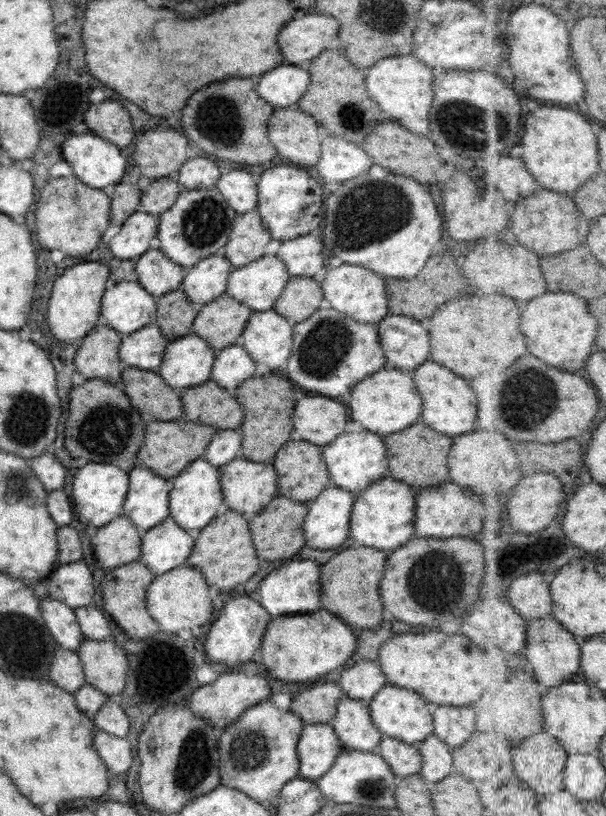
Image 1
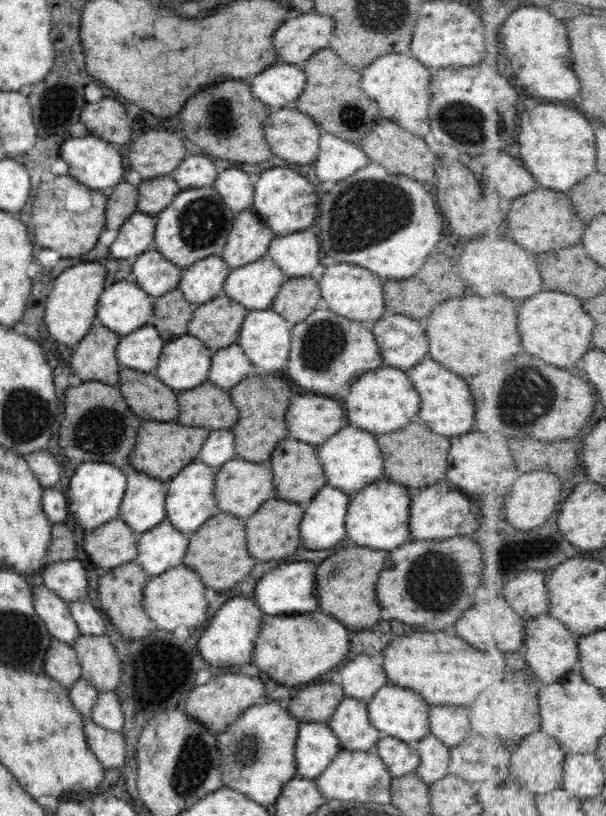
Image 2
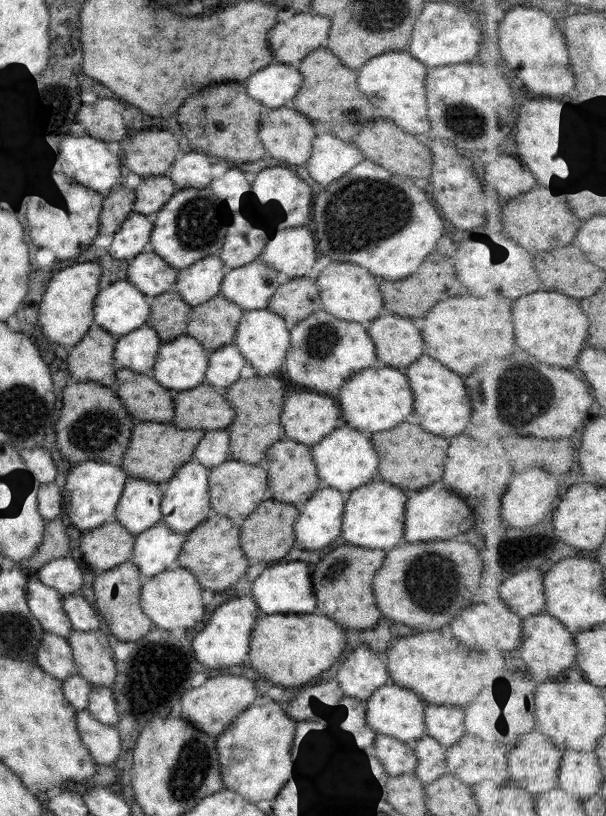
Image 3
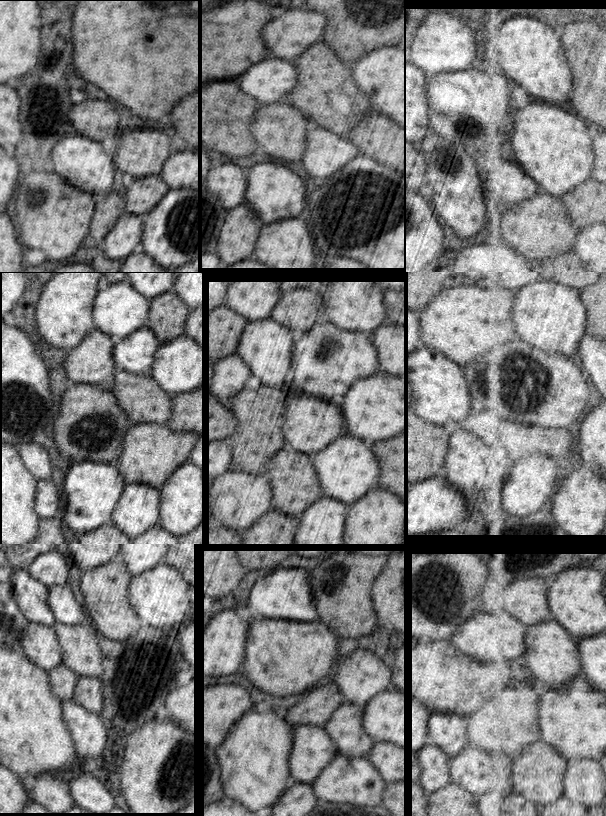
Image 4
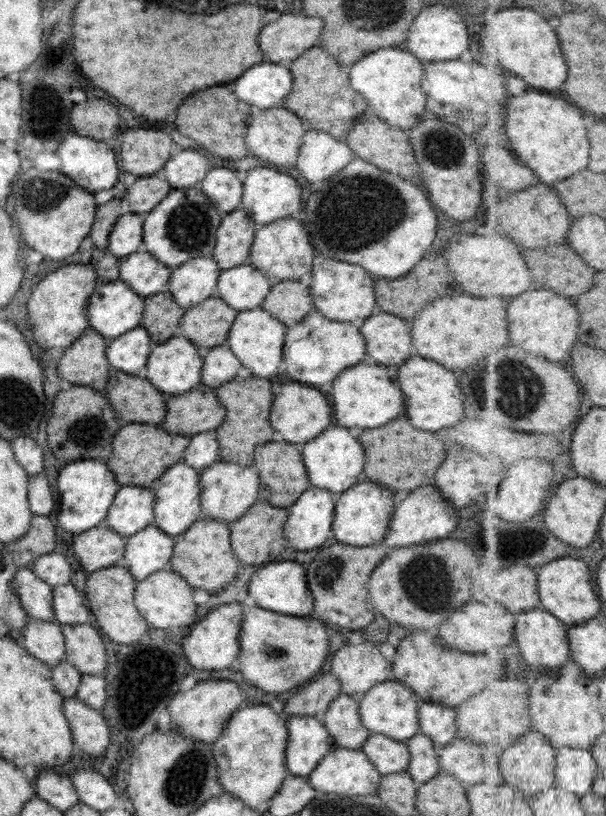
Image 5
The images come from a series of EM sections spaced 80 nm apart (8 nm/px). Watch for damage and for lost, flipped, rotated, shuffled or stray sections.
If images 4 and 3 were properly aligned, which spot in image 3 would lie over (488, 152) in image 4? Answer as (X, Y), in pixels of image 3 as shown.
(486, 143)

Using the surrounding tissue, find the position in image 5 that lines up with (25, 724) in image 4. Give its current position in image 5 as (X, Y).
(33, 727)

